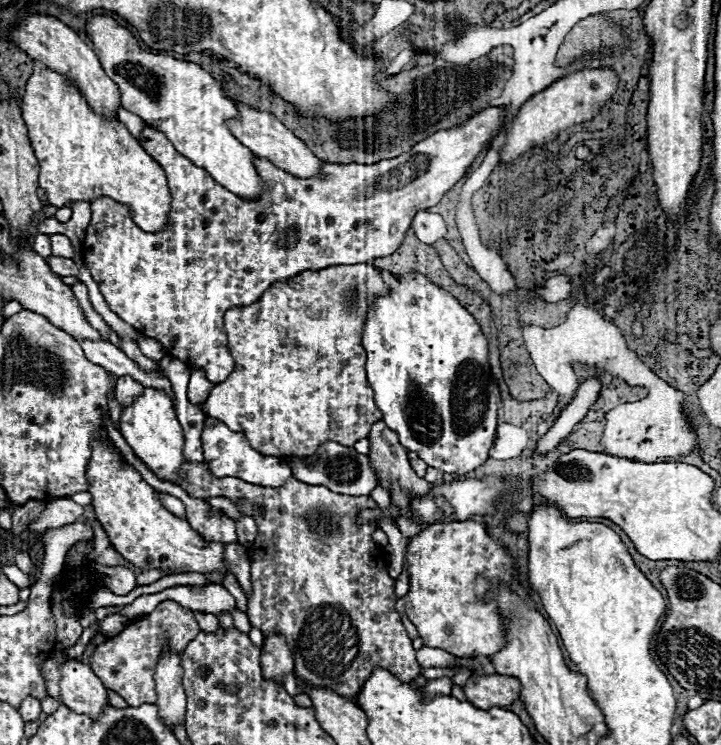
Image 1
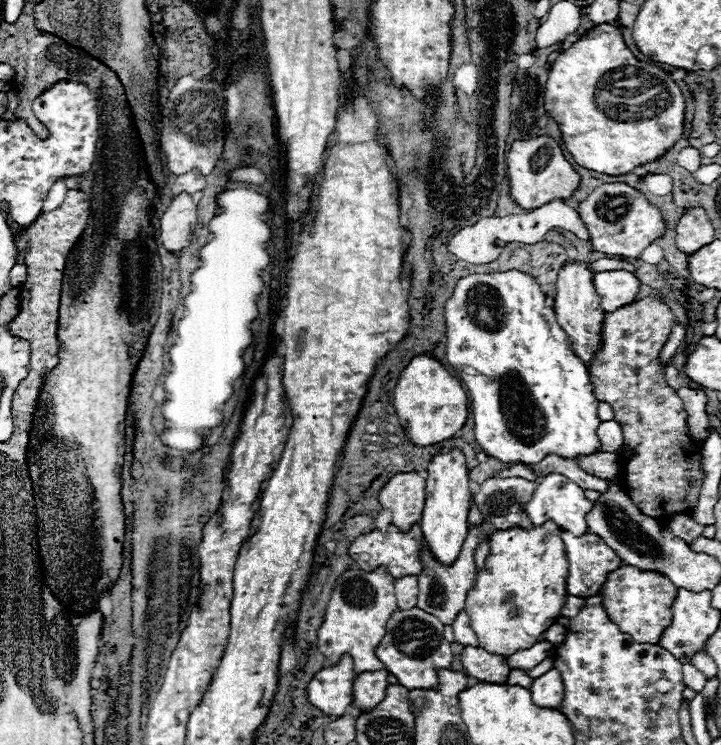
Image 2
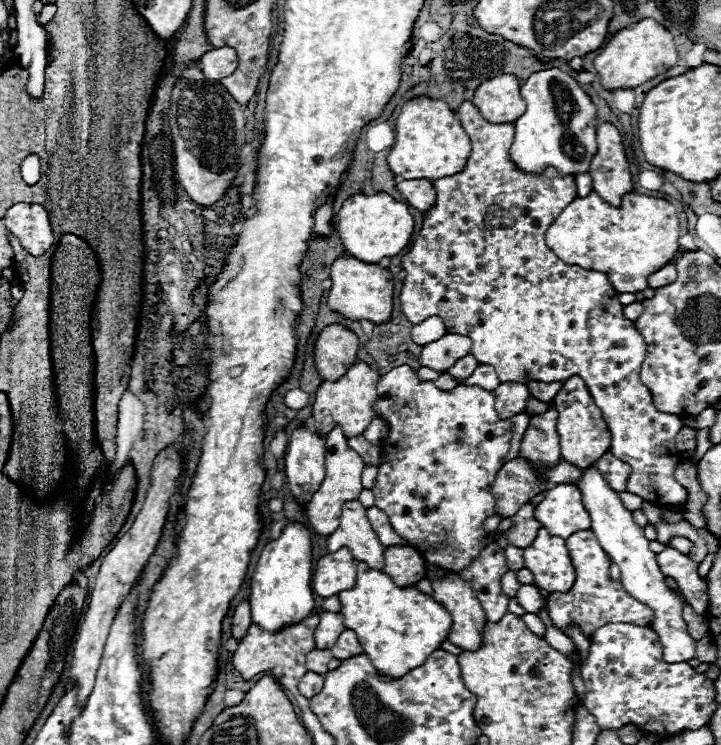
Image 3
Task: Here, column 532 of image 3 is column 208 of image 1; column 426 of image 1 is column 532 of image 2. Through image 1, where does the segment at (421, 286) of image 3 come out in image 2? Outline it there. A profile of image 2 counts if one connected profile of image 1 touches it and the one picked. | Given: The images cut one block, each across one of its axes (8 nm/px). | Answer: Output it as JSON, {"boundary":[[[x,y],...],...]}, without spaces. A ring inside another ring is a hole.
{"boundary":[[[546,134],[530,138],[530,140],[516,140],[510,146],[506,164],[508,164],[508,180],[512,186],[510,196],[522,208],[540,208],[556,198],[566,200],[580,186],[580,174],[564,158],[558,142]]]}

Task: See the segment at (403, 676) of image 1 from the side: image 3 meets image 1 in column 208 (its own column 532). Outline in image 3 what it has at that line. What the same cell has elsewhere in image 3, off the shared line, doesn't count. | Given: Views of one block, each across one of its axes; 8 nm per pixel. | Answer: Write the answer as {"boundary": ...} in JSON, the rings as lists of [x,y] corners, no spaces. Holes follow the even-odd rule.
{"boundary":[[[514,458],[500,468],[496,480],[492,482],[496,514],[510,518],[520,510],[520,506],[528,504],[536,494],[544,490],[546,482],[532,470],[532,466],[522,458]]]}

